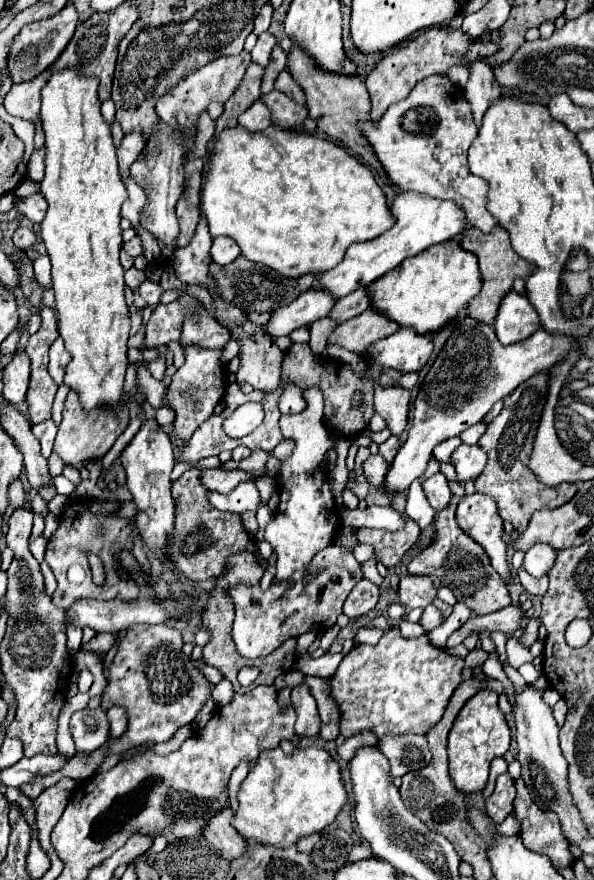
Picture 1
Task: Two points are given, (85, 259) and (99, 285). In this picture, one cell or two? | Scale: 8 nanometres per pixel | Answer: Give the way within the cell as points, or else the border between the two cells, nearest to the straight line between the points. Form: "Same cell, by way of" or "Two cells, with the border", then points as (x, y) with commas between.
Same cell, by way of (97, 272)

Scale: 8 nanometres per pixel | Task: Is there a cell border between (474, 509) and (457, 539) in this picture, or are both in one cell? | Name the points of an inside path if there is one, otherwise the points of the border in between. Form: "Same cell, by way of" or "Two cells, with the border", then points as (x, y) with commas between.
Two cells, with the border (460, 499), (455, 512), (455, 520), (458, 527), (484, 548), (484, 551), (486, 551), (490, 558), (492, 567), (494, 567), (499, 575)

